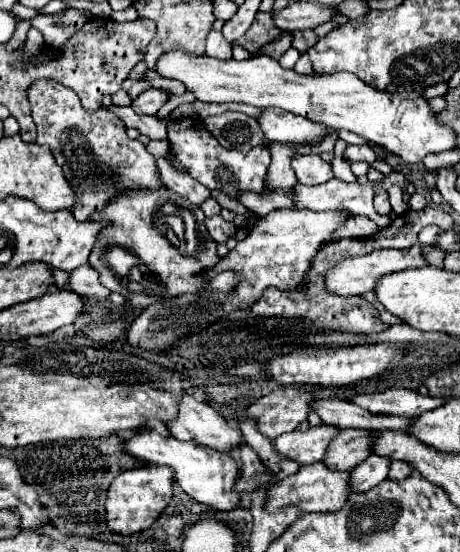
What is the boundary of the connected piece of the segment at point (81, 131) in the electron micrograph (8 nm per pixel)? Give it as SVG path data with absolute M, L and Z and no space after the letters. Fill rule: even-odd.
M36 79L28 89L28 101L32 107L32 119L38 127L36 143L52 149L56 163L62 165L66 179L72 183L72 189L80 199L74 209L74 217L78 221L86 221L94 211L100 211L108 199L118 195L122 189L162 187L156 159L140 141L130 141L126 137L126 125L112 111L84 111L78 95L54 79Z

